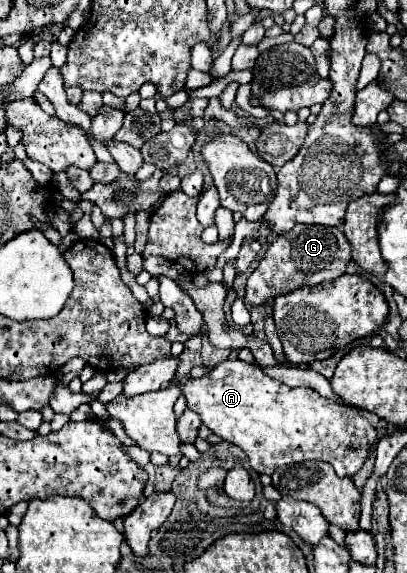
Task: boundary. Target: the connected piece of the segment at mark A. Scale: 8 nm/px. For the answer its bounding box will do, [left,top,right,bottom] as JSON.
[179,359,377,477]

